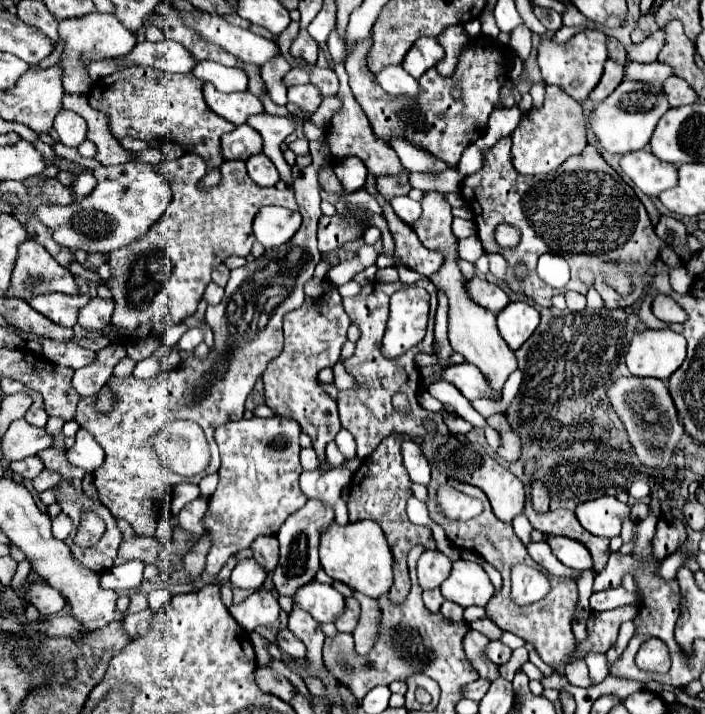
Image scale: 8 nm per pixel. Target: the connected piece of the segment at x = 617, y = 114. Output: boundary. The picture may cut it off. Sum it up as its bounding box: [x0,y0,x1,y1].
[587,81,669,155]

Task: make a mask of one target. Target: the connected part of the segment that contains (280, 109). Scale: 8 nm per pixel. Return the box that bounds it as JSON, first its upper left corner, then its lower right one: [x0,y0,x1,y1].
[262,87,291,116]

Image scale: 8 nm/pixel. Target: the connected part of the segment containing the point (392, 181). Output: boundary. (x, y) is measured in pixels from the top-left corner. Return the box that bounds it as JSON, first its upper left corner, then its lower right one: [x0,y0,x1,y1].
[377,171,411,201]

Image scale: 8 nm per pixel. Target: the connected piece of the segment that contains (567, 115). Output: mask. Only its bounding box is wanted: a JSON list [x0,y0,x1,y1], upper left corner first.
[511,85,587,175]

